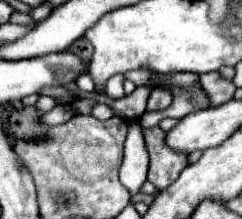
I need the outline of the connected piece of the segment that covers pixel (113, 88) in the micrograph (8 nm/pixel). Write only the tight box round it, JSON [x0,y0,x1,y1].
[106,74,124,98]

